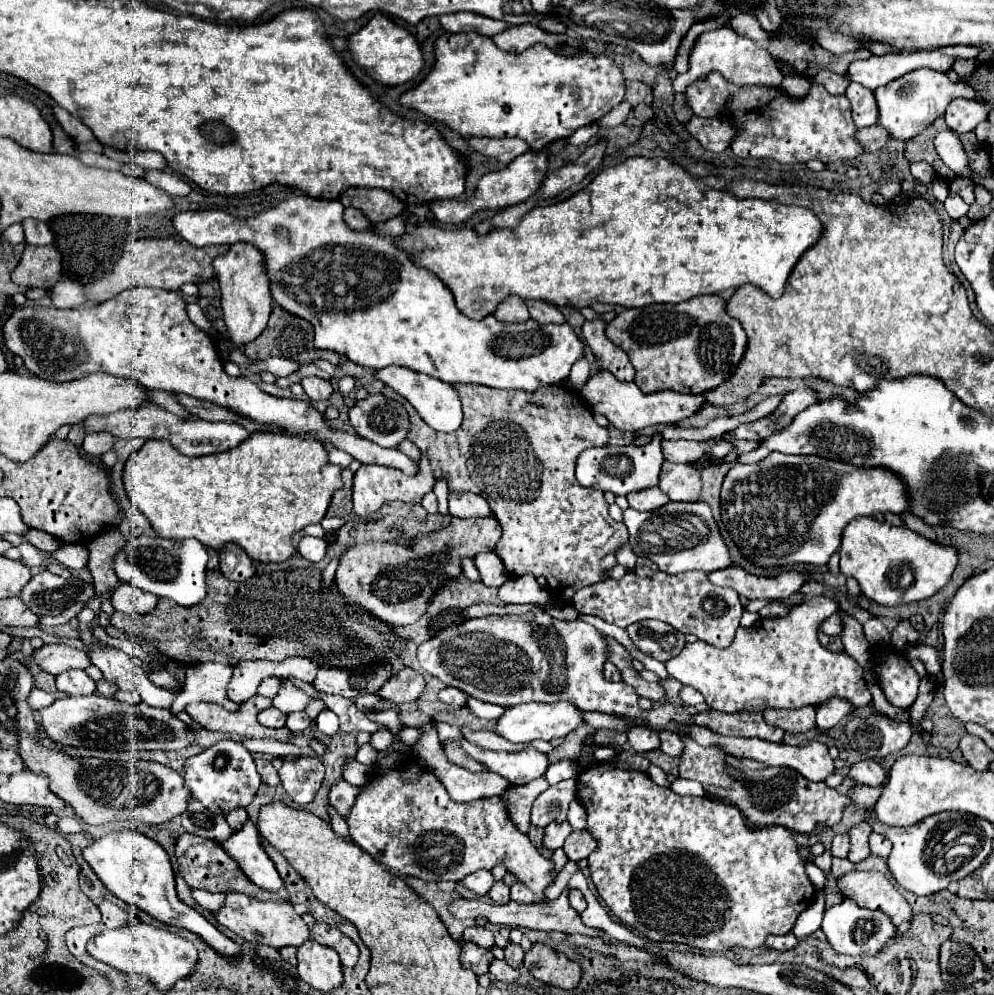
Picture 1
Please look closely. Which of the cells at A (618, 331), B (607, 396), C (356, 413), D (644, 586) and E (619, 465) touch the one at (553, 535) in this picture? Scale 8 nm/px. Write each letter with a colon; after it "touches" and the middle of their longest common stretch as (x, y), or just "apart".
A: apart
B: touches (586, 403)
C: touches (408, 417)
D: touches (584, 586)
E: touches (575, 469)

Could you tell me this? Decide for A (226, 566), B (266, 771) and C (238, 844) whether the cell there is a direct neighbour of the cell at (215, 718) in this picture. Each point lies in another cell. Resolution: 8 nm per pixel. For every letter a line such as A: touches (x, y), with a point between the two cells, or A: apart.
A: apart
B: apart
C: apart

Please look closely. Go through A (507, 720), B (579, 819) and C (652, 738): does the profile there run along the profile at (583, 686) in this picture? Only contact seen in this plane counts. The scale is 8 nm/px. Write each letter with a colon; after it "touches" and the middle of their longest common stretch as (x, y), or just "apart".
A: touches (549, 703)
B: apart
C: touches (651, 728)

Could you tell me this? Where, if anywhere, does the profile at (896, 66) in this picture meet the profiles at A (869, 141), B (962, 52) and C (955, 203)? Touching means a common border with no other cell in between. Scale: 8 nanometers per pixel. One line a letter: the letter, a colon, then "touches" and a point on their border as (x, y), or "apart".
A: apart
B: touches (948, 54)
C: apart

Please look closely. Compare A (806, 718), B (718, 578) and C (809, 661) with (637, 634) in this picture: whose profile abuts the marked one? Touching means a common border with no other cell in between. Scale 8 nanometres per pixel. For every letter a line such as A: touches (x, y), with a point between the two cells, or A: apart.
A: apart
B: apart
C: touches (677, 654)

